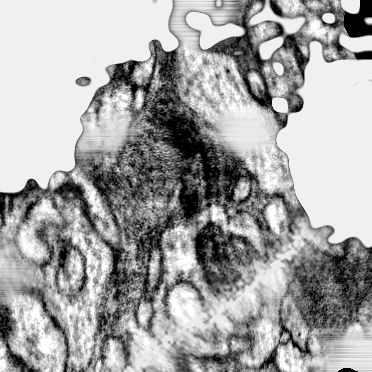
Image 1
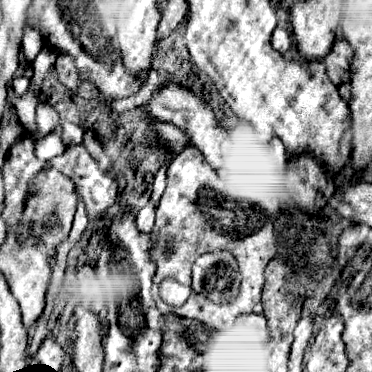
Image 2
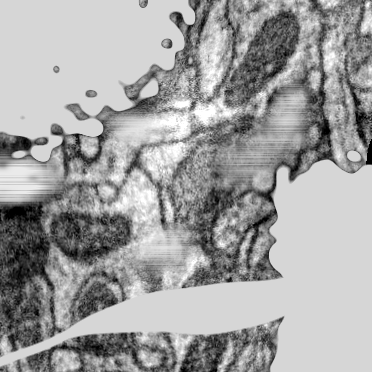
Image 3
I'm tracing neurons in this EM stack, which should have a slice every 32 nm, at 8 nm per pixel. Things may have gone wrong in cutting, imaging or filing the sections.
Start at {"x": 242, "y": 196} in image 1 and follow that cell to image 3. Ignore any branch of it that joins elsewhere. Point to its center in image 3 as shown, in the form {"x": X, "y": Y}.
{"x": 89, "y": 143}

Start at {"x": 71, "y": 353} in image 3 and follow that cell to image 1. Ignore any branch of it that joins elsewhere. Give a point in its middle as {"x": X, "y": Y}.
{"x": 288, "y": 358}

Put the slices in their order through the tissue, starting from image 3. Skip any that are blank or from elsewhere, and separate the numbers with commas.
3, 2, 1

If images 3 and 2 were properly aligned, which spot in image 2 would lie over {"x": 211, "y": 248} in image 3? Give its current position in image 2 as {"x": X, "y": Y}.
{"x": 113, "y": 206}

